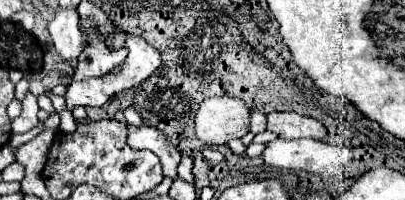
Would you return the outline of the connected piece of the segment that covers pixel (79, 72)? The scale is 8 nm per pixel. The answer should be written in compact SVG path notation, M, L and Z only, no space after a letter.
M80 21L80 31L88 39L88 47L78 57L78 67L74 71L72 81L102 77L114 69L114 65L122 63L126 57L126 51L110 53L106 49L104 39L95 31L94 21Z

